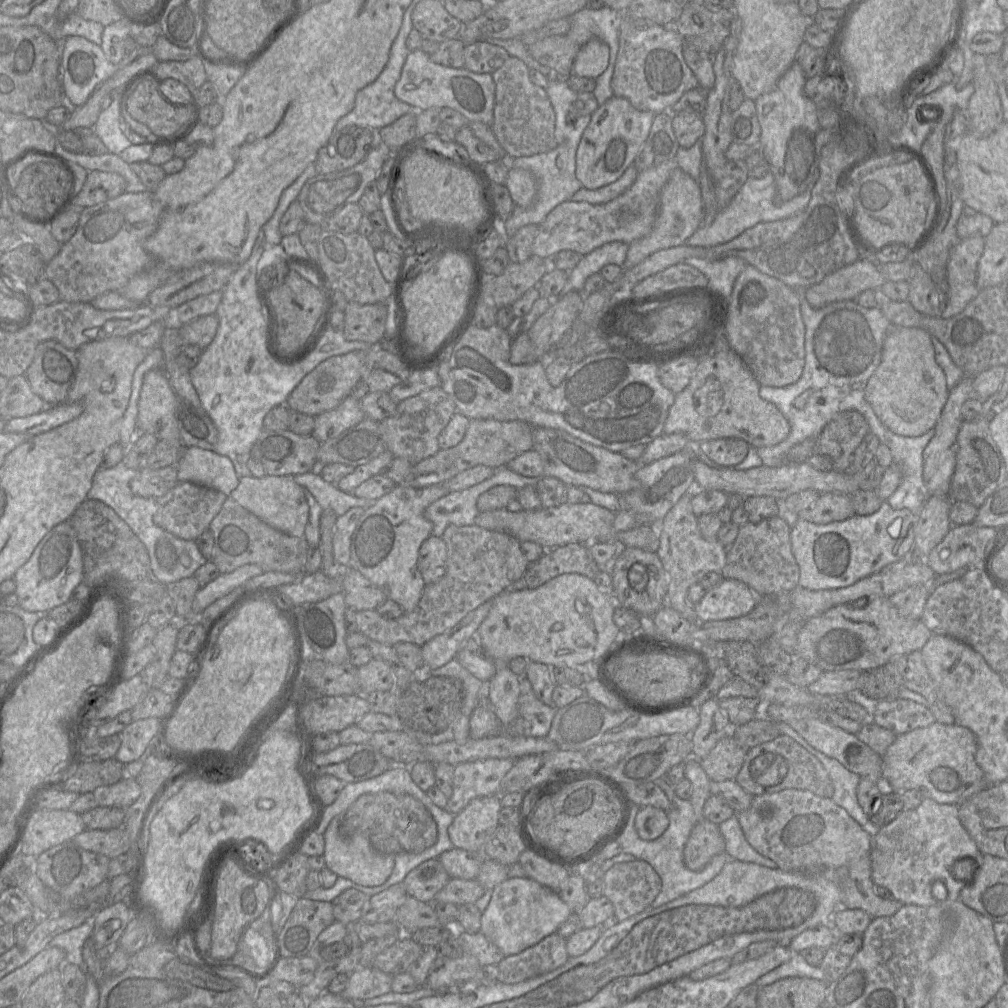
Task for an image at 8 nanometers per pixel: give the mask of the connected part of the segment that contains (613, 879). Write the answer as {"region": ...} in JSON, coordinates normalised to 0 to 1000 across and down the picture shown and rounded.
{"region":[[[638,853],[610,857],[597,872],[598,889],[606,894],[614,915],[644,902],[657,882],[655,869]]]}

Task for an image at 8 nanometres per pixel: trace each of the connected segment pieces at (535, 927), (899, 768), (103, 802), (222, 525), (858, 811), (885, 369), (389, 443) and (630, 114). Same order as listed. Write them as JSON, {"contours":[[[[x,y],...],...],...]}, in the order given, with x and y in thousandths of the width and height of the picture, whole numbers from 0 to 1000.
{"contours":[[[[525,870],[503,871],[488,883],[487,893],[478,905],[476,925],[502,948],[514,946],[554,924],[556,918],[568,906],[552,886]]],[[[928,715],[920,721],[889,730],[875,750],[875,774],[880,781],[890,786],[907,783],[914,786],[917,792],[924,792],[934,798],[951,799],[981,780],[967,753],[969,742],[969,732],[962,723]]],[[[120,773],[114,778],[97,781],[92,787],[98,801],[125,803],[137,793],[140,782],[135,773]]],[[[228,492],[208,520],[212,533],[210,558],[218,569],[229,568],[244,560],[255,560],[262,567],[302,569],[307,541],[301,533],[287,532],[262,519]]],[[[769,716],[775,728],[782,729],[804,748],[809,750],[821,766],[826,777],[827,787],[825,794],[837,802],[841,808],[849,813],[865,830],[868,823],[874,820],[867,820],[861,810],[851,797],[850,782],[853,770],[839,763],[832,755],[823,752],[815,746],[808,743],[794,728],[792,728],[783,718],[778,716]]],[[[884,323],[874,359],[858,385],[858,396],[872,417],[888,431],[914,433],[928,424],[940,392],[938,373],[929,360],[924,332],[914,325]]],[[[438,383],[398,398],[391,412],[377,419],[377,430],[383,446],[391,453],[401,454],[410,461],[432,451],[437,446],[435,435],[451,410],[452,403],[449,396]]],[[[608,95],[587,113],[571,151],[572,178],[582,188],[593,188],[611,180],[628,162],[640,142],[650,113],[636,110],[616,96]]]]}

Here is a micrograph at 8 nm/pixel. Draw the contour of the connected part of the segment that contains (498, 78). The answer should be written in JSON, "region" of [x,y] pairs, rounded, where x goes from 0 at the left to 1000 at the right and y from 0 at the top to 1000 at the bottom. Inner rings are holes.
{"region":[[[506,56],[488,72],[488,76],[492,89],[487,127],[501,152],[507,157],[515,157],[552,147],[548,103],[542,89],[527,81],[523,64],[515,58]]]}

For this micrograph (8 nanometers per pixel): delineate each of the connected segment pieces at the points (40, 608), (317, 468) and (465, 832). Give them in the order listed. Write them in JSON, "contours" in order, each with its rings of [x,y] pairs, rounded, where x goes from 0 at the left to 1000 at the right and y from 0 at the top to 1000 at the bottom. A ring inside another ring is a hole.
{"contours":[[[[69,516],[56,521],[46,530],[13,574],[19,601],[26,606],[47,608],[70,594],[72,585],[82,576],[82,551]]],[[[313,457],[308,468],[291,472],[293,479],[305,485],[320,506],[328,506],[335,513],[350,503],[364,505],[373,497],[353,493],[338,487],[333,480],[323,478],[318,473],[322,461]]],[[[497,789],[474,791],[450,809],[444,820],[451,841],[478,844],[485,827],[495,818]]]]}

